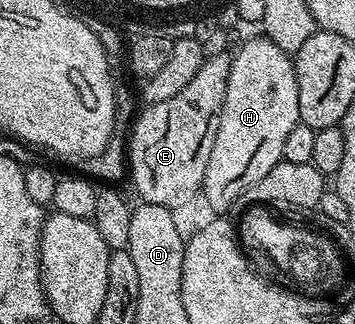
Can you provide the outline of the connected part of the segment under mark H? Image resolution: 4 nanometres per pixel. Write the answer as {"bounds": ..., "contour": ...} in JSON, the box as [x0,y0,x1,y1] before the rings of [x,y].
{"bounds":[201,38,301,213],"contour":[[[258,38],[249,40],[239,52],[234,52],[231,60],[223,112],[201,188],[202,198],[207,198],[215,213],[227,213],[234,199],[242,200],[253,184],[280,163],[285,137],[301,122],[294,58],[273,45],[271,39]]]}

